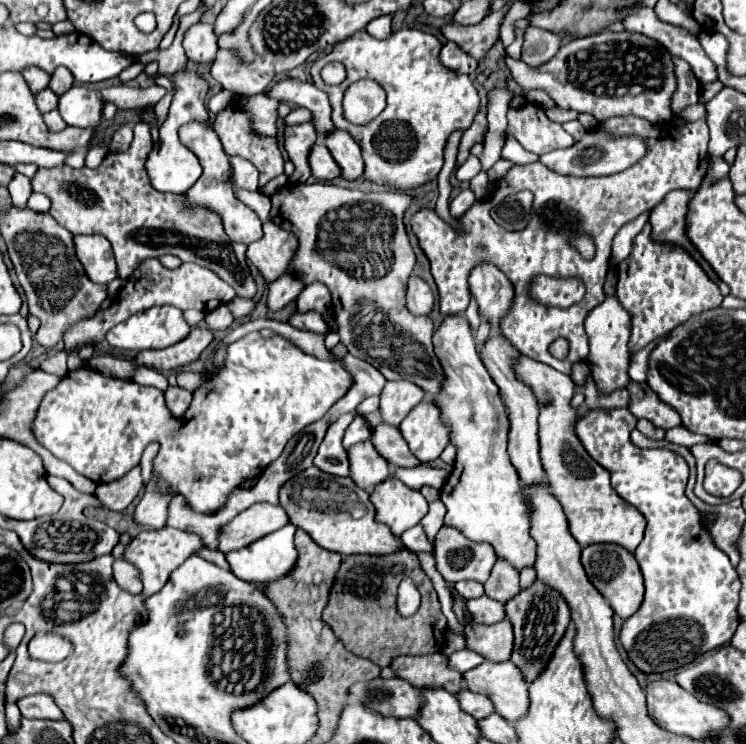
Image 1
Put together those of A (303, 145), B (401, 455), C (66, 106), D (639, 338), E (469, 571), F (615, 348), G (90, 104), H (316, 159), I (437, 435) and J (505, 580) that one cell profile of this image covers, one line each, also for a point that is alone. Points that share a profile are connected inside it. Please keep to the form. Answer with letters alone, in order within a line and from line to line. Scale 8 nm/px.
A
B
C G
D
E
F
H
I
J

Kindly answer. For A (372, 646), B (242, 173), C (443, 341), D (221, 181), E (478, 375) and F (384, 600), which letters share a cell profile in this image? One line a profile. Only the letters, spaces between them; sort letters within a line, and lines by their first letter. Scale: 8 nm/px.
A F
B
C E
D

